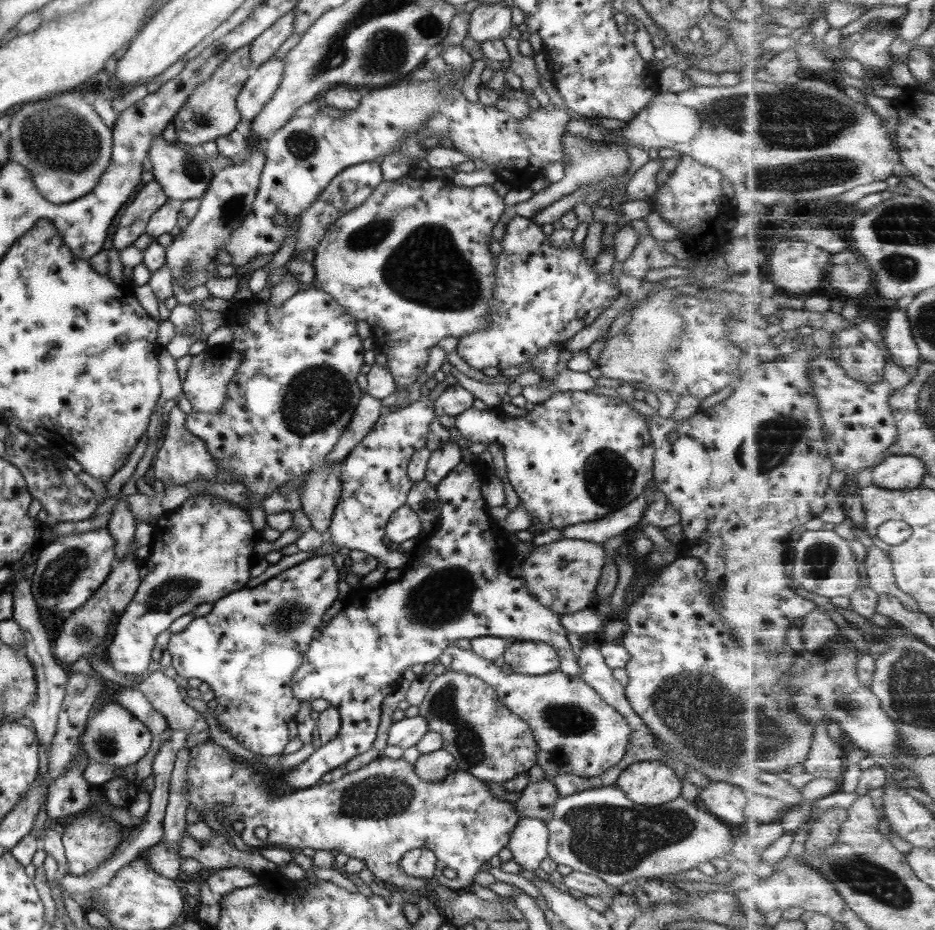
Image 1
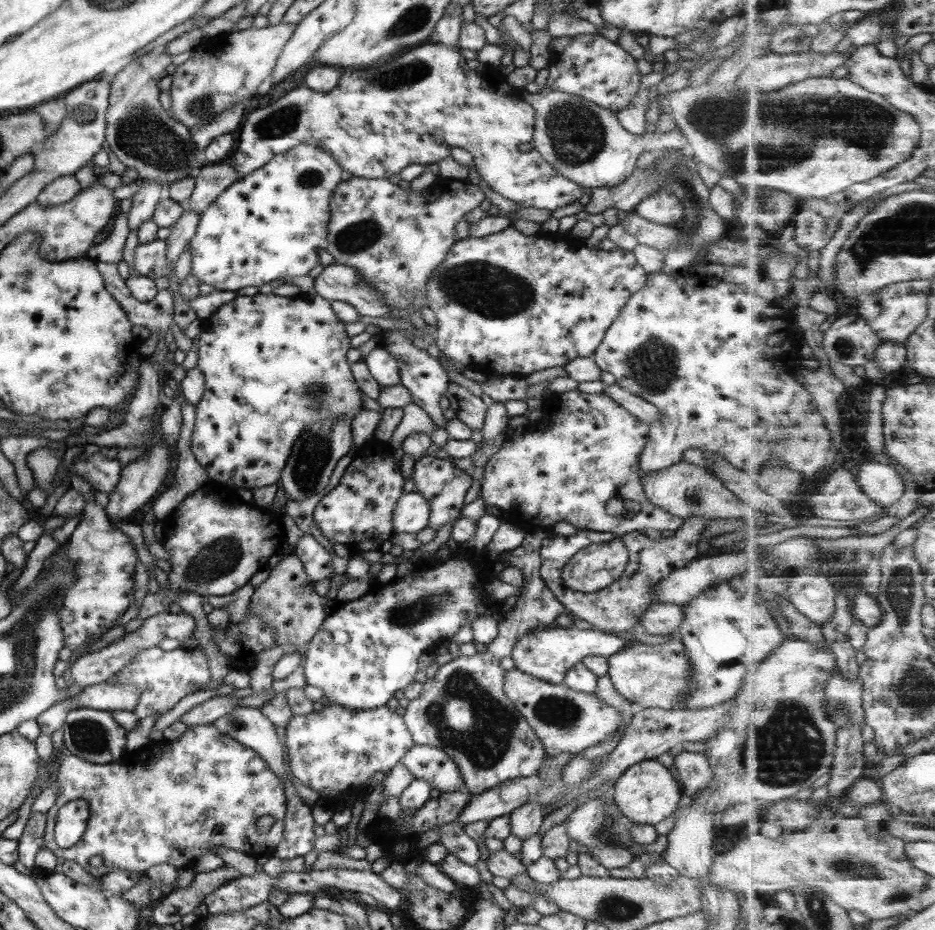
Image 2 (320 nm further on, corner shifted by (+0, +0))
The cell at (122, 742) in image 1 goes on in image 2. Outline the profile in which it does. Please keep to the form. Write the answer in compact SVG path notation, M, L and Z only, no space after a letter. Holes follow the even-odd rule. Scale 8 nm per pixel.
M77 707L69 709L66 713L67 716L61 728L62 746L73 756L78 756L90 763L104 765L119 760L127 752L124 748L127 731L115 723L109 711Z

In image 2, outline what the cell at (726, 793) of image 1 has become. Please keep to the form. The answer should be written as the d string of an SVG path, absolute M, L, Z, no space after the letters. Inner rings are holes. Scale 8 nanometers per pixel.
M677 749L673 753L672 771L686 796L700 793L711 780L712 768L700 753Z

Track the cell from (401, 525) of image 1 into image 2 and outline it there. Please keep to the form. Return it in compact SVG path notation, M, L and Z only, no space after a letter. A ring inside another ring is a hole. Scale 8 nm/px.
M407 487L398 498L391 516L394 534L419 532L428 526L429 504L421 494Z

